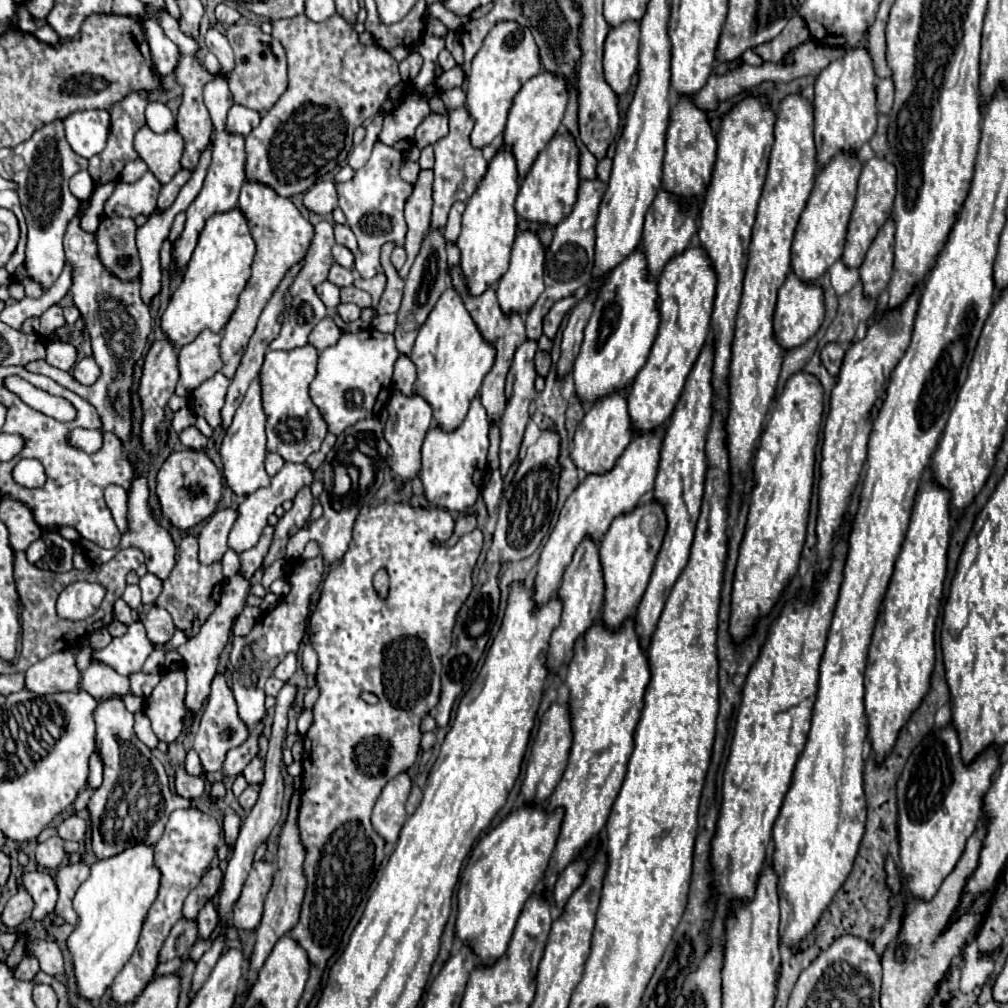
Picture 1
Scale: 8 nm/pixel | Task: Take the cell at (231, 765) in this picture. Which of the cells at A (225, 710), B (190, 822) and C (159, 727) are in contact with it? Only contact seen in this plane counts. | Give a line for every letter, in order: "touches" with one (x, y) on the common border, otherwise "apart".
A: touches (235, 747)
B: apart
C: apart

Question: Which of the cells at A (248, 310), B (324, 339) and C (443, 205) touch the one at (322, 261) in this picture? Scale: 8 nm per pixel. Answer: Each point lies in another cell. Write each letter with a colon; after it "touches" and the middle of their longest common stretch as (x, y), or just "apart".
A: touches (311, 242)
B: touches (314, 327)
C: apart

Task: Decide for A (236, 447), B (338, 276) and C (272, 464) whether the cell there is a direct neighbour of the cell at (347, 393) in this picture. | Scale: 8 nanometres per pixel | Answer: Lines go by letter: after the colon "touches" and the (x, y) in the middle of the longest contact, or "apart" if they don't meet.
A: apart
B: apart
C: apart

